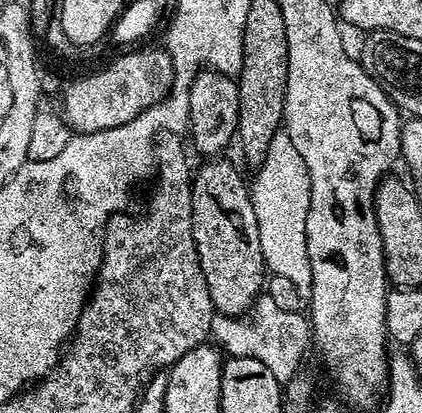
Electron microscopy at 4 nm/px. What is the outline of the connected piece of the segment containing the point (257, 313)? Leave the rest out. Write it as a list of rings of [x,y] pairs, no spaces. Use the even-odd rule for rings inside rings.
[[[262,294],[244,318],[214,319],[211,336],[229,356],[256,358],[263,362],[263,366],[267,366],[267,370],[271,370],[271,374],[275,374],[277,381],[284,386],[298,375],[301,359],[308,348],[310,351],[311,320],[304,311],[279,310],[269,295]]]

